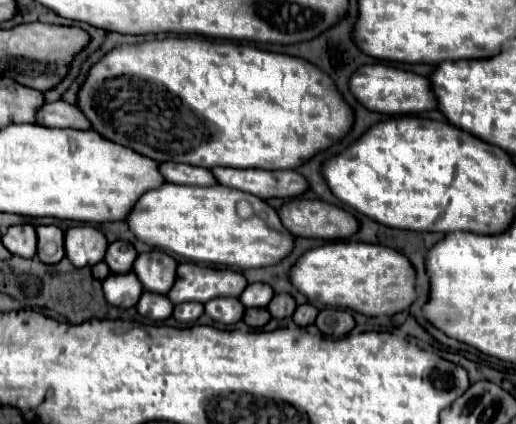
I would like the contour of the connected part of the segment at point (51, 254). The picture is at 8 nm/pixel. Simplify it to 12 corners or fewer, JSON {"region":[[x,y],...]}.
{"region":[[56,225],[36,227],[42,263],[64,257],[64,233]]}

